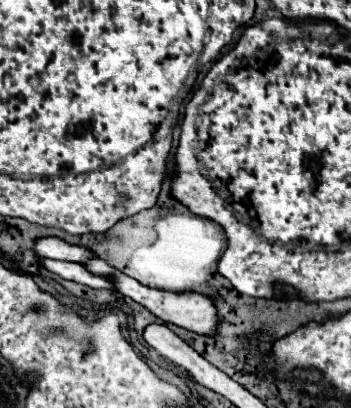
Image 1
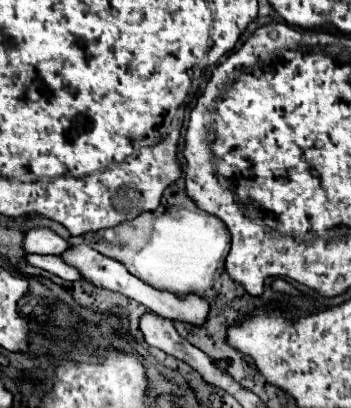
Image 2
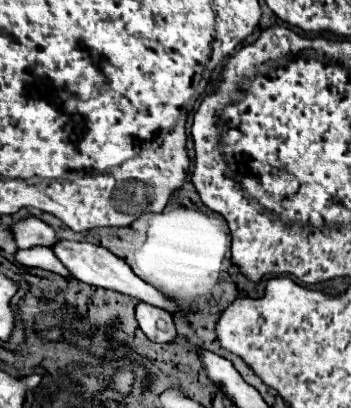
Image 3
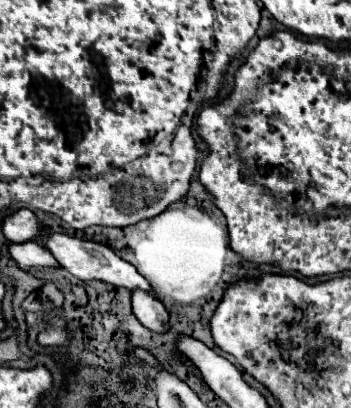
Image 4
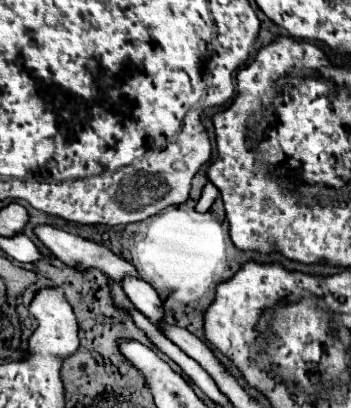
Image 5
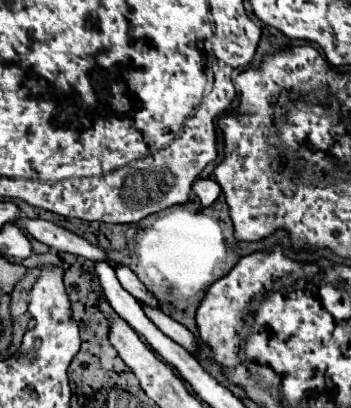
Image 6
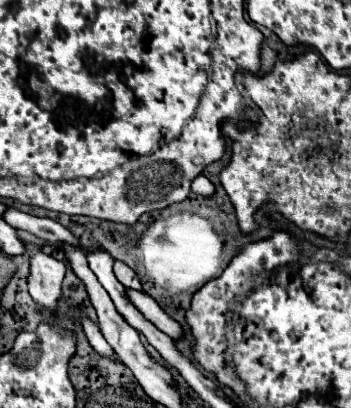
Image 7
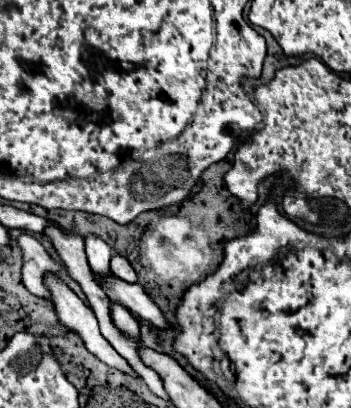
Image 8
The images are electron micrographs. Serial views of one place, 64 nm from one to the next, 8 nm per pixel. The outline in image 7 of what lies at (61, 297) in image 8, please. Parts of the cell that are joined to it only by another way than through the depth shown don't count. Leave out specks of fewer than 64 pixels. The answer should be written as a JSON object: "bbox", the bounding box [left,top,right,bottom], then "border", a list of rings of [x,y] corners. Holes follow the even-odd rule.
{"bbox":[82,318,116,358],"border":[[[86,318],[82,324],[84,324],[84,332],[86,332],[86,338],[90,340],[92,348],[94,348],[98,354],[104,354],[104,356],[112,356],[112,358],[116,358],[116,354],[112,352],[110,344],[104,340],[100,328],[98,328],[90,318]]]}

